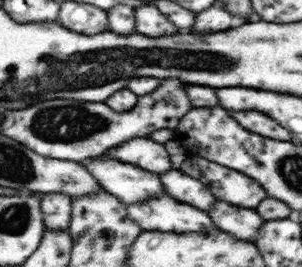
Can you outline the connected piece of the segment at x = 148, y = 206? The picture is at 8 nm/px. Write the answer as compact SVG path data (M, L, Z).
M160 196L156 200L146 200L128 206L134 222L145 231L172 232L176 234L206 232L216 225L207 212L196 210L176 202L170 196Z

